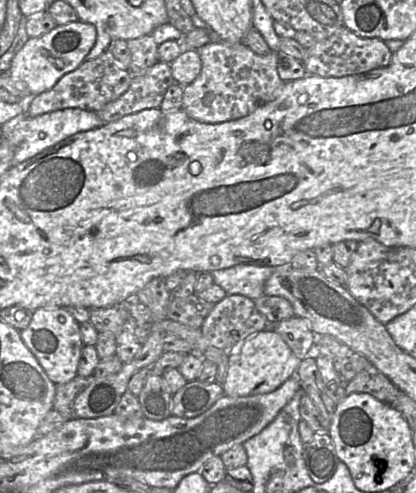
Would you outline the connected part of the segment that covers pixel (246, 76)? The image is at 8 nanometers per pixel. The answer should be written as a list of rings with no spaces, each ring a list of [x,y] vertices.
[[[208,42],[197,49],[202,69],[197,78],[183,87],[182,109],[193,120],[202,123],[222,123],[243,118],[259,106],[274,100],[284,81],[277,72],[278,53],[254,53],[242,42]]]

